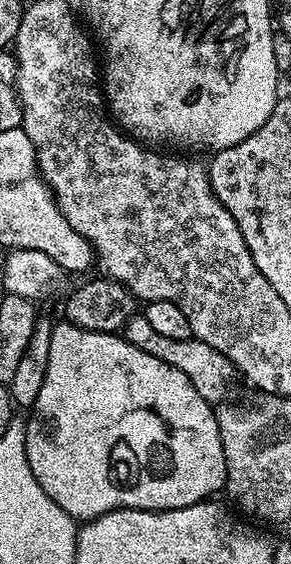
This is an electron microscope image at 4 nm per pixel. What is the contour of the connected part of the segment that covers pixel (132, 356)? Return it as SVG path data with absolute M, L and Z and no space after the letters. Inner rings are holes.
M56 322L52 326L50 338L50 358L46 362L46 378L42 381L42 390L27 413L24 426L26 434L26 462L30 462L30 470L34 478L38 478L38 486L66 510L77 522L87 522L96 516L112 512L116 508L141 508L144 512L165 512L189 508L195 504L205 503L215 492L225 491L226 454L222 454L222 434L216 421L213 405L208 404L190 386L190 378L182 374L182 370L174 370L162 362L162 358L154 358L154 354L146 354L146 350L138 350L123 335L110 332L83 332L78 326L67 322Z

